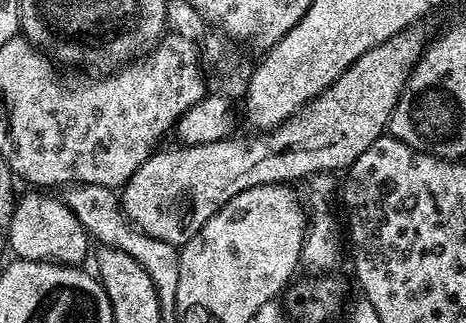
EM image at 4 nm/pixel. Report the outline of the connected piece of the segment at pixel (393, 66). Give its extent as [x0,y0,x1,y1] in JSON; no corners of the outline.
[122,23,430,246]

